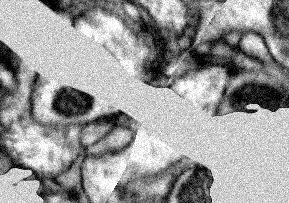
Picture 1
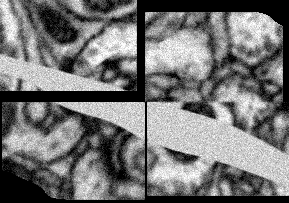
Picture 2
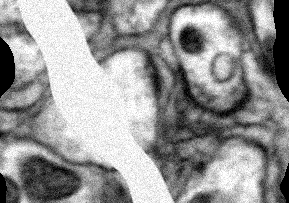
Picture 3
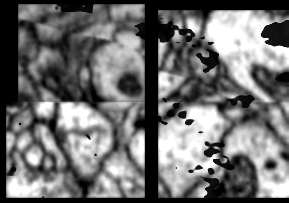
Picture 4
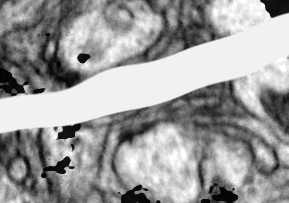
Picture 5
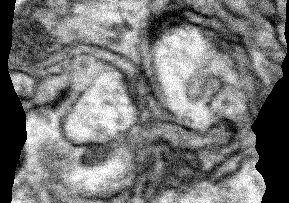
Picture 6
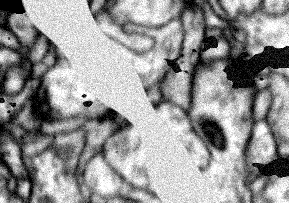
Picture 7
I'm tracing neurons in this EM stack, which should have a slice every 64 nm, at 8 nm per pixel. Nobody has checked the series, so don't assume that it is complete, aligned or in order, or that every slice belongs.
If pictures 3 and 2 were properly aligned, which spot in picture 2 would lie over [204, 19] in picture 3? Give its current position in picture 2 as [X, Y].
[198, 169]

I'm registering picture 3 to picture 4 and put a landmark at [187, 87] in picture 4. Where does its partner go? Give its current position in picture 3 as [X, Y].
[189, 106]

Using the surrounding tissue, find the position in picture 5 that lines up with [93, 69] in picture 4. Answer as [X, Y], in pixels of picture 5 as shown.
[58, 42]

